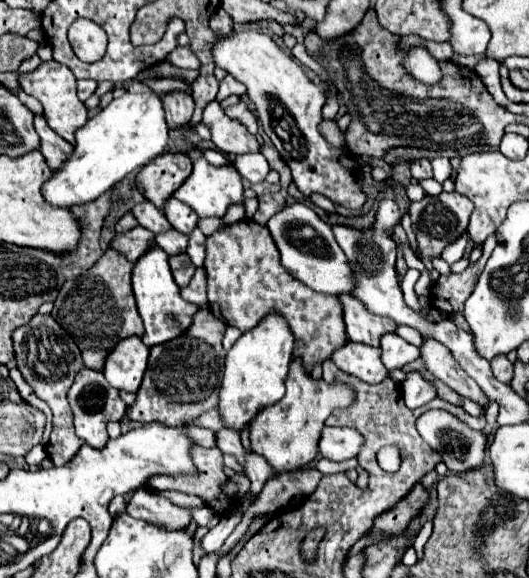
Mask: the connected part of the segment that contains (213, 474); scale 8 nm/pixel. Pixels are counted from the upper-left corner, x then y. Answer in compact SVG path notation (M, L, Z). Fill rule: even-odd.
M192 446L190 452L196 466L194 476L152 476L148 480L148 486L158 492L178 490L186 494L198 494L216 512L228 510L232 506L232 500L220 490L220 482L226 476L222 470L222 452L218 452L218 448L202 446Z

